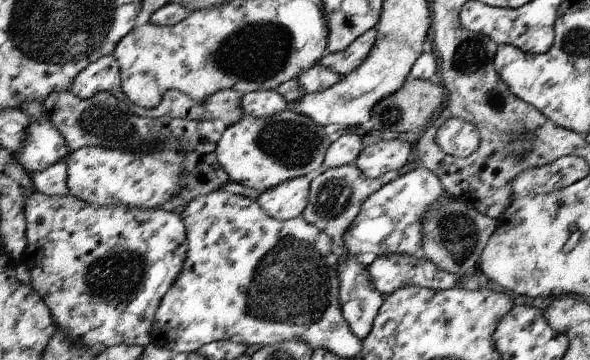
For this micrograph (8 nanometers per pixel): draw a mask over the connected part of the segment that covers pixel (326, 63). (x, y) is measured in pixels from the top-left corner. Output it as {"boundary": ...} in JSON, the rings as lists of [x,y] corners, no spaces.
{"boundary":[[[376,27],[369,29],[344,51],[325,53],[320,64],[331,72],[339,73],[342,77],[351,74],[371,54],[371,50],[376,44],[377,35]]]}

